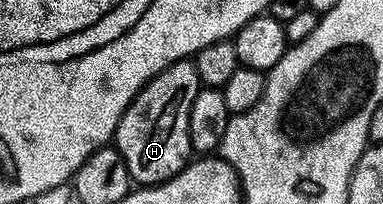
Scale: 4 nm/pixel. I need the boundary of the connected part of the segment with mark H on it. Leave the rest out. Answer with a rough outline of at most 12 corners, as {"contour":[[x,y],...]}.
{"contour":[[191,59],[144,85],[114,146],[133,181],[165,184],[193,155]]}

